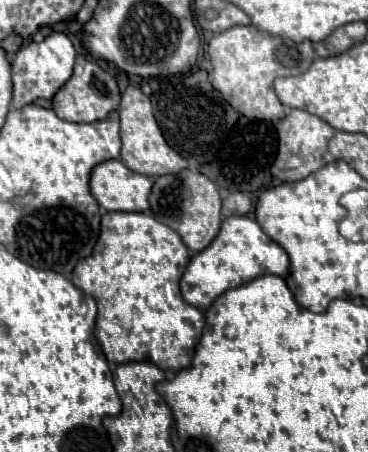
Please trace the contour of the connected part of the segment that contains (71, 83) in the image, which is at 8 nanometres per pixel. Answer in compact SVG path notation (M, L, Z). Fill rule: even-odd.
M77 55L73 77L53 97L53 111L63 121L95 123L95 121L107 119L113 111L117 111L119 101L121 101L121 93L119 93L115 77L111 73L107 73L95 59L91 59L87 55Z

